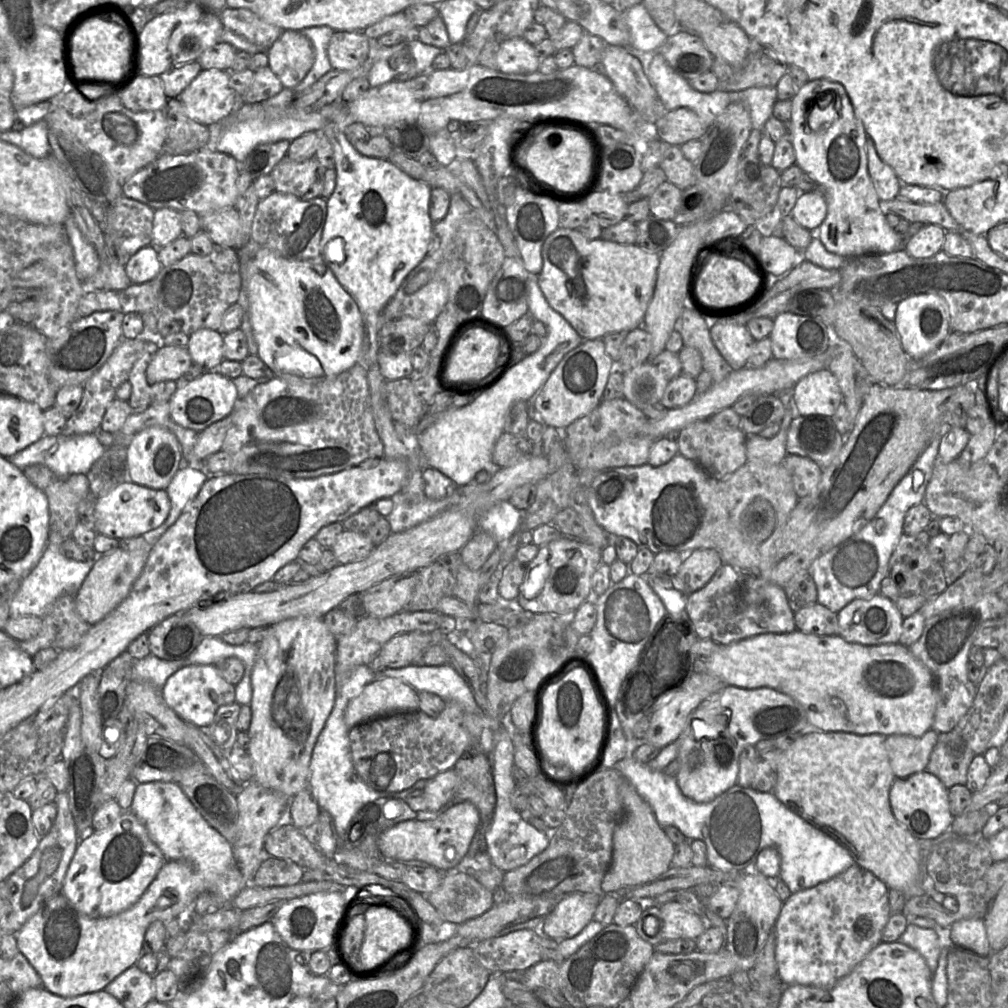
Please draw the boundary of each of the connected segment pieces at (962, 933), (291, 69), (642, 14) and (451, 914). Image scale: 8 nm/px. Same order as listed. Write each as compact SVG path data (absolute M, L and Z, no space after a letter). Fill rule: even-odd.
M984 919L957 921L948 931L954 946L963 947L979 956L989 956L991 953Z
M283 30L266 51L268 66L284 88L296 87L311 69L315 51L309 39L296 30Z
M642 2L622 11L630 32L630 46L643 52L658 51L668 35L657 26Z
M459 871L444 872L440 886L425 896L440 913L444 921L458 925L482 915L494 905L492 891L484 887L473 876Z

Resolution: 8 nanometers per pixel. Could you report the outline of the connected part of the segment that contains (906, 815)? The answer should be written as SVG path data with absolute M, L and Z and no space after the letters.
M926 770L906 778L895 778L889 791L892 813L897 821L918 840L935 839L948 831L954 820L948 800L948 789Z

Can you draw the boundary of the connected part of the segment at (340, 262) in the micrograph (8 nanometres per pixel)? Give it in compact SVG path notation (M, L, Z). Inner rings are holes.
M327 122L326 125L322 128L320 131L321 134L326 136L330 142L330 144L333 147L334 151L334 168L336 170L336 186L331 194L331 196L327 200L327 215L326 220L322 232L322 237L319 244L319 250L320 250L320 258L324 261L324 263L327 265L327 267L332 271L335 278L339 282L339 284L349 293L349 295L353 298L353 300L356 302L358 309L360 311L361 317L362 317L362 325L363 325L363 332L364 332L364 320L371 320L372 326L377 326L377 329L379 331L379 315L383 311L383 308L386 306L386 304L389 302L389 300L395 295L397 292L399 286L402 284L405 277L416 267L418 264L424 259L426 256L428 249L430 247L431 239L432 239L432 230L434 223L432 222L430 215L429 215L429 205L430 205L430 197L431 197L431 187L428 186L426 183L417 181L404 173L402 170L400 170L398 167L393 165L391 162L389 162L387 159L379 159L379 158L372 158L372 157L366 157L361 155L354 147L353 145L347 140L344 132L344 127L342 125L337 125L335 122Z

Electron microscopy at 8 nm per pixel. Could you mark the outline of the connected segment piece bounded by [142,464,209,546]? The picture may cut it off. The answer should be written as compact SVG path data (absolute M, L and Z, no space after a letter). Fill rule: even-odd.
M183 464L166 487L170 500L170 511L165 521L142 536L149 544L154 542L177 520L186 505L197 495L209 474Z

